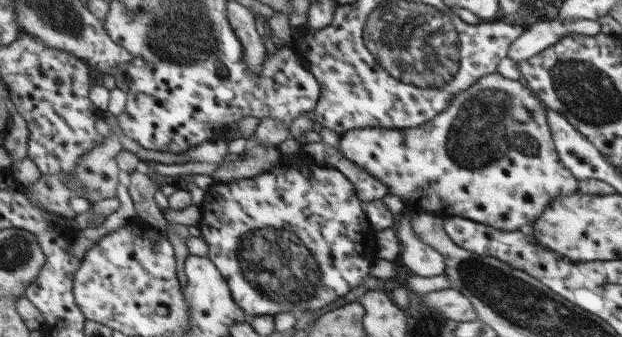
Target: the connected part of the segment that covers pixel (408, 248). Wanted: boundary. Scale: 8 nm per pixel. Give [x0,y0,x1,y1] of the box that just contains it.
[396,212,446,277]

